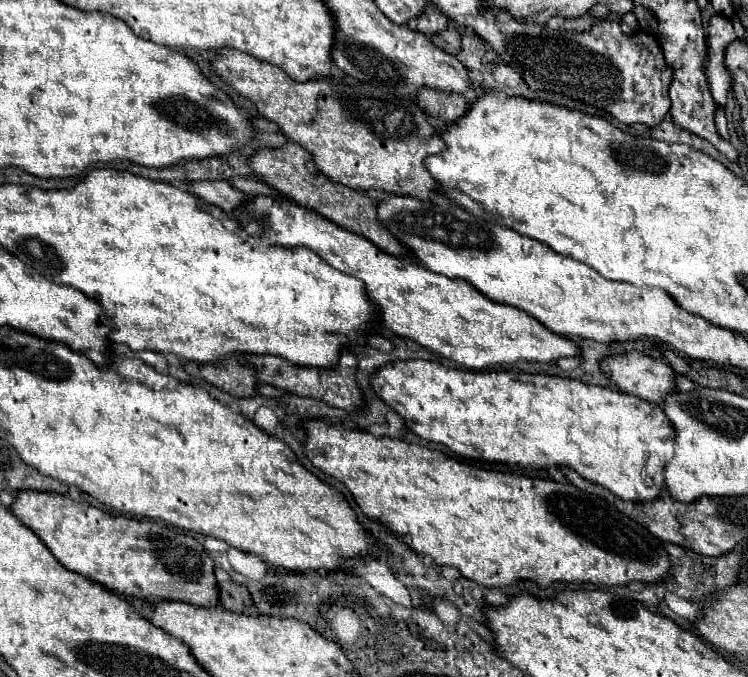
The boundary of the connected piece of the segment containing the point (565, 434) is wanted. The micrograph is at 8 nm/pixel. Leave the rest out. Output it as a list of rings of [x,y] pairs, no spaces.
[[[406,360],[378,368],[370,378],[370,386],[378,398],[396,410],[406,428],[422,440],[444,444],[458,456],[474,460],[504,462],[522,468],[568,466],[582,478],[608,488],[622,500],[654,500],[662,490],[662,470],[674,452],[674,430],[658,404],[572,378],[514,370],[482,372],[454,368],[430,360]]]

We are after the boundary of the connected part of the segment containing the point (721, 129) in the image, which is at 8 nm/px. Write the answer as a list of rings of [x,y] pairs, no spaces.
[[[716,104],[716,130],[718,130],[718,134],[720,134],[720,138],[722,140],[730,140],[730,136],[728,136],[728,130],[726,130],[726,116],[724,116],[724,108],[722,106],[718,106]]]

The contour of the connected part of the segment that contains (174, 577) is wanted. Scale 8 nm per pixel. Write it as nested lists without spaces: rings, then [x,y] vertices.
[[[34,490],[18,492],[14,496],[10,510],[16,518],[20,518],[22,524],[34,530],[34,534],[46,544],[52,556],[60,564],[64,564],[64,568],[102,584],[114,594],[120,596],[128,594],[134,598],[154,598],[154,600],[178,600],[178,602],[188,602],[192,606],[206,606],[206,608],[218,604],[212,560],[208,558],[204,546],[198,540],[194,540],[192,536],[180,530],[162,526],[160,522],[152,522],[152,520],[136,520],[120,514],[108,514],[92,506],[90,502],[76,502],[66,494],[54,496],[46,492],[34,492]]]

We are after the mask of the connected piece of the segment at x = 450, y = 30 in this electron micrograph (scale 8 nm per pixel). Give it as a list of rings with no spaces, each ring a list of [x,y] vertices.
[[[450,24],[444,32],[432,34],[430,40],[432,40],[432,44],[436,44],[438,48],[442,48],[448,54],[458,52],[458,48],[460,48],[460,34],[458,34],[458,30],[456,30],[454,24]]]

